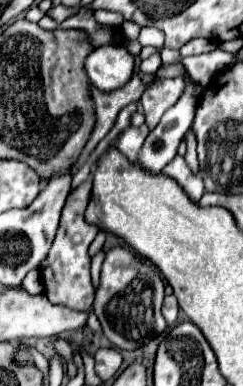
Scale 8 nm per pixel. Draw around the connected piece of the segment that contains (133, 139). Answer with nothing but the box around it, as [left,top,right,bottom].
[111,124,149,162]

